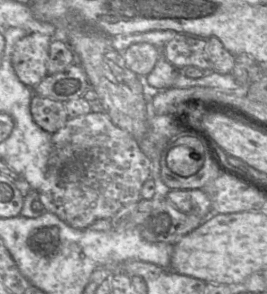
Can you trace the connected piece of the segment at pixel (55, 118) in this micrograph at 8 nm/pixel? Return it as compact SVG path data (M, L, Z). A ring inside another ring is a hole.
M34 91L30 111L35 123L50 134L63 127L68 119L64 102L41 97Z

